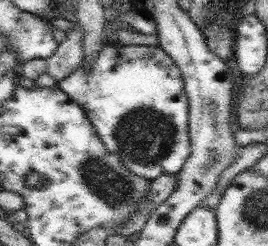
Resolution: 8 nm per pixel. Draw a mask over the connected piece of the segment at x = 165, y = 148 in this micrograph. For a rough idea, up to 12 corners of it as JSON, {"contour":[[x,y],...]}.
{"contour":[[160,44],[105,45],[58,87],[138,177],[190,157]]}

